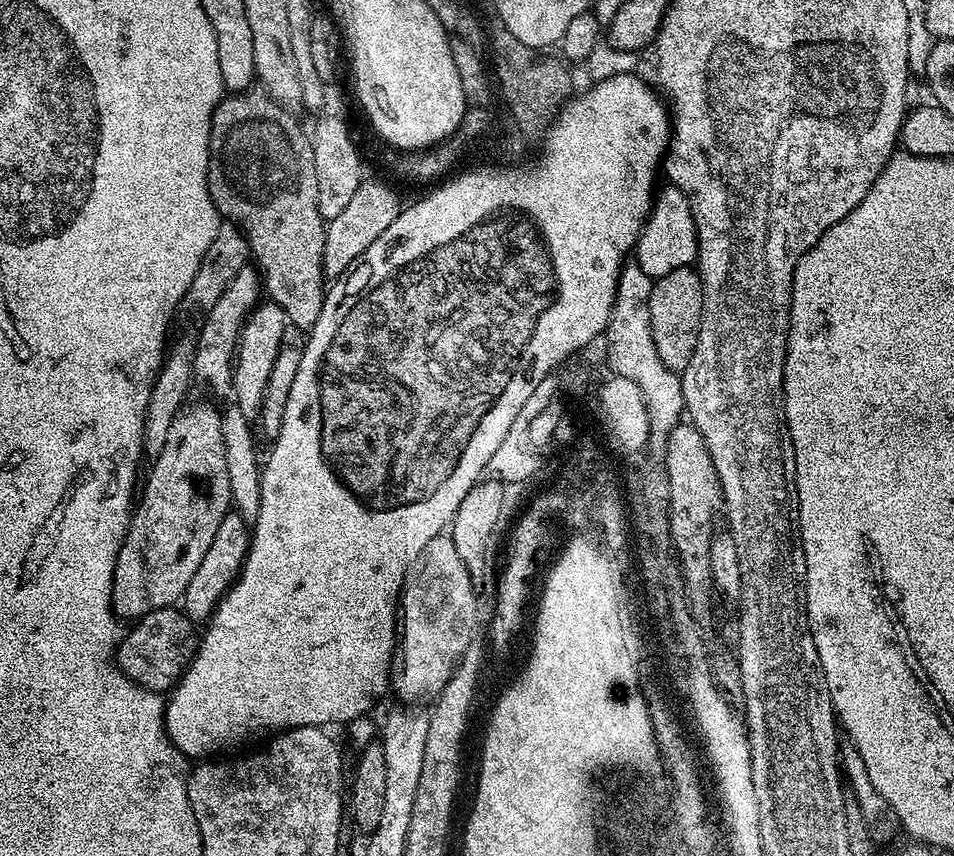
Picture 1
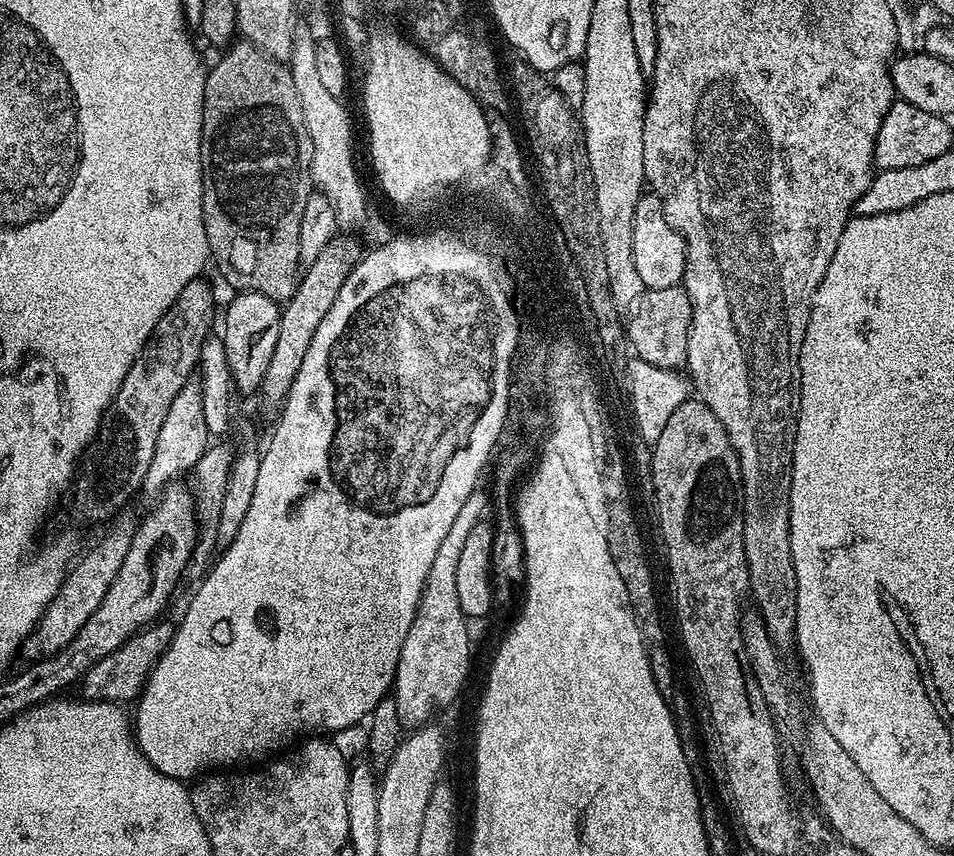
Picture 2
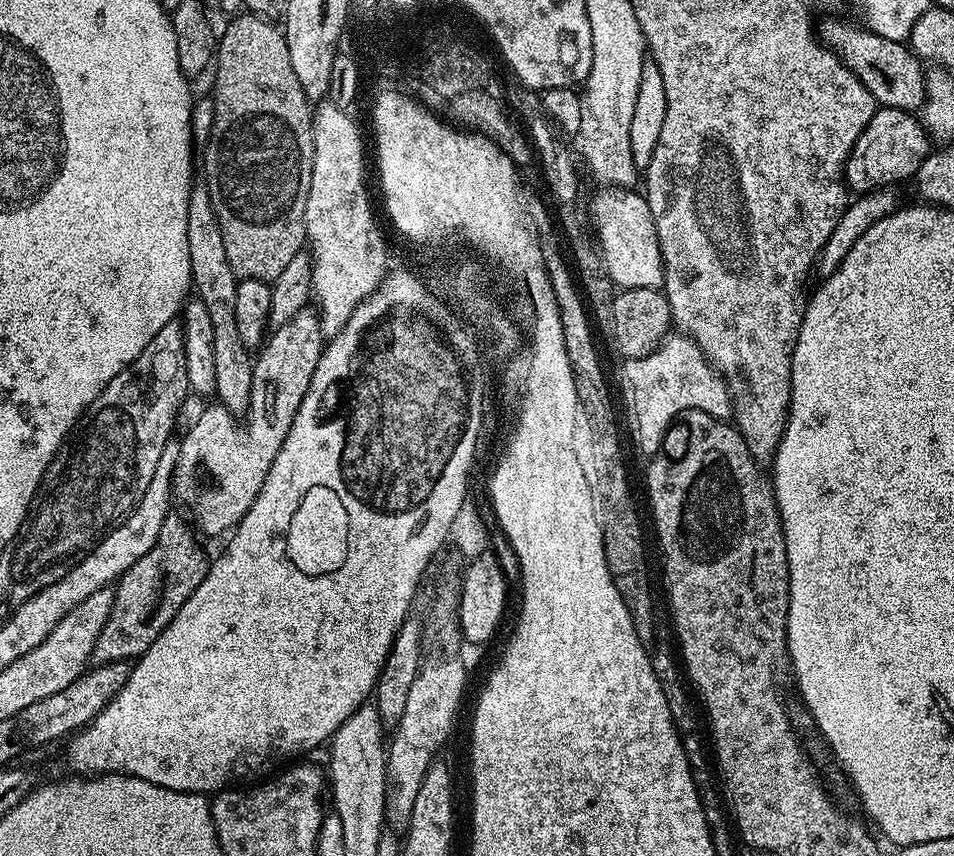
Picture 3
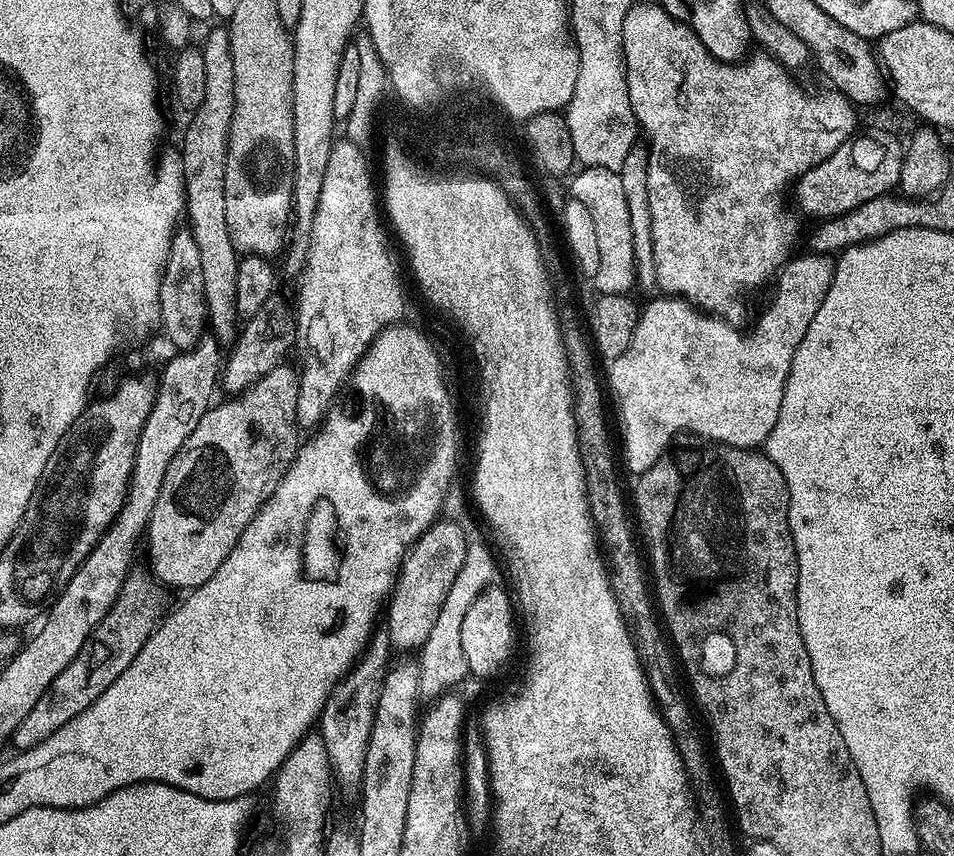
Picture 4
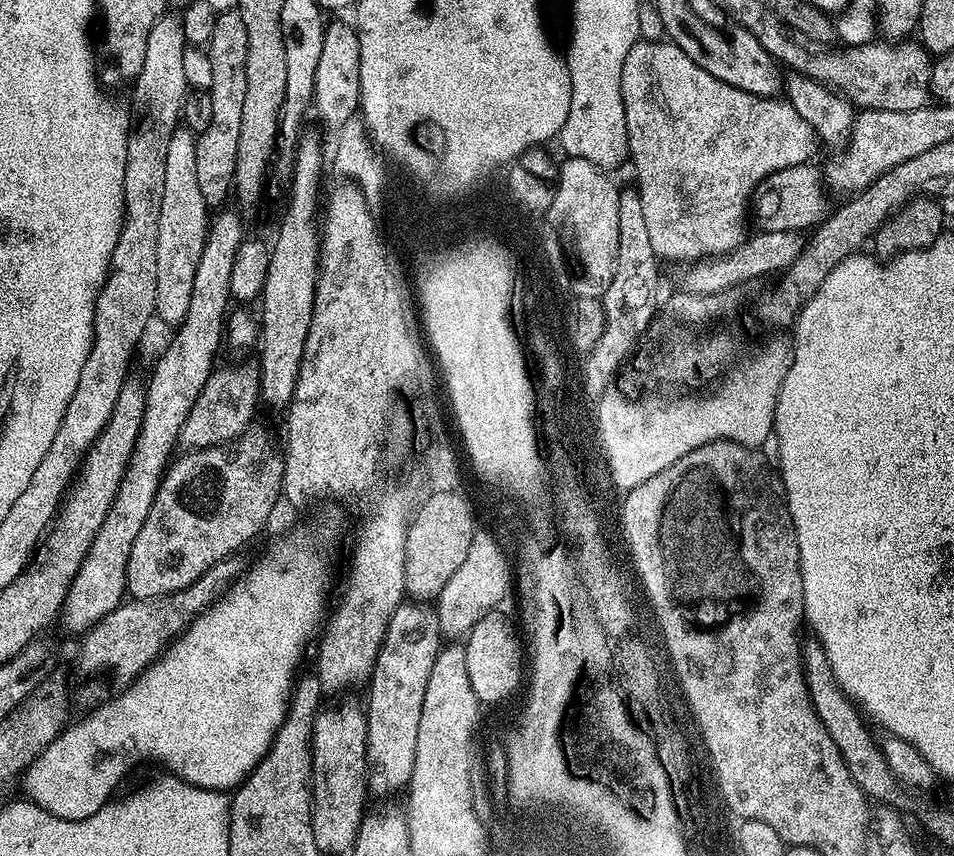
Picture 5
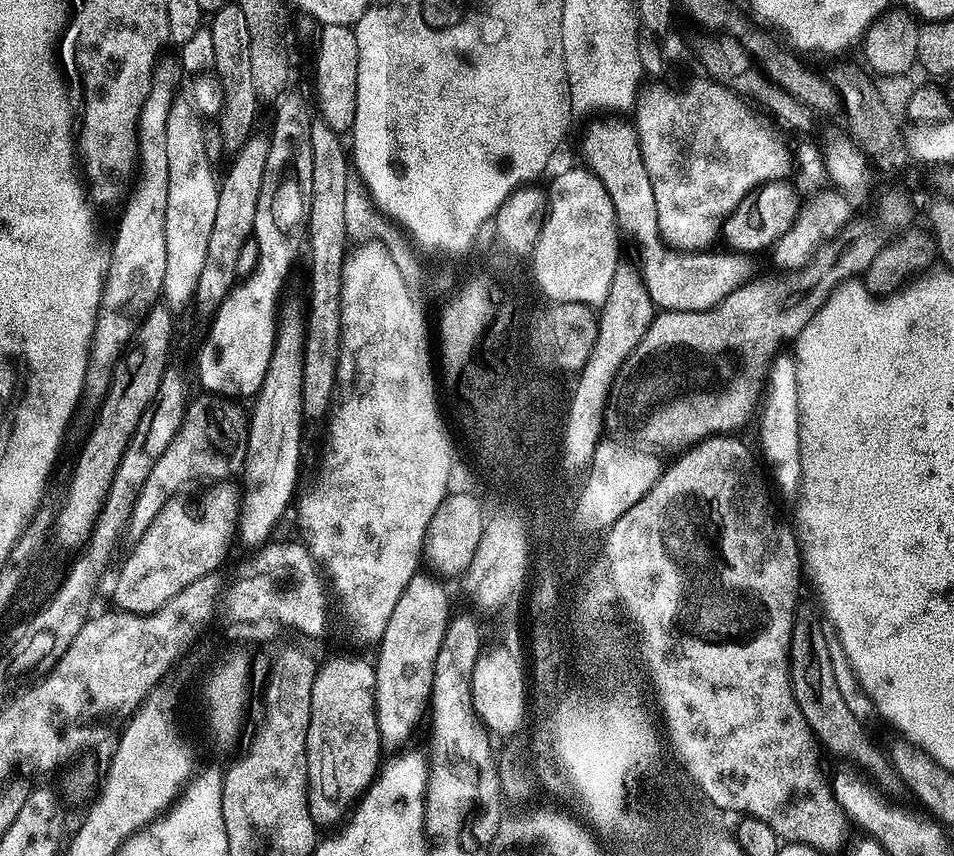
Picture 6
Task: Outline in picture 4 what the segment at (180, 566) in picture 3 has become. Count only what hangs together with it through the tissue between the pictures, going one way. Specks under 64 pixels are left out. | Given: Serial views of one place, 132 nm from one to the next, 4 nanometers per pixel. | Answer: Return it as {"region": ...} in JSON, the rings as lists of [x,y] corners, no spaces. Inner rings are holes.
{"region":[[[148,574],[137,578],[136,596],[132,596],[132,584],[124,583],[118,598],[112,603],[112,609],[108,611],[106,618],[102,618],[102,622],[98,622],[98,626],[94,626],[82,650],[78,650],[74,662],[70,662],[70,666],[66,666],[66,670],[62,670],[62,674],[54,678],[48,692],[38,698],[34,710],[30,710],[28,717],[12,735],[11,743],[17,744],[17,749],[38,746],[38,742],[54,734],[54,730],[66,726],[70,718],[82,714],[82,710],[94,703],[107,690],[110,682],[114,682],[114,678],[118,678],[118,674],[122,674],[122,670],[126,670],[130,662],[138,658],[138,650],[146,646],[150,634],[154,634],[169,611],[168,596],[163,591],[165,589]]]}

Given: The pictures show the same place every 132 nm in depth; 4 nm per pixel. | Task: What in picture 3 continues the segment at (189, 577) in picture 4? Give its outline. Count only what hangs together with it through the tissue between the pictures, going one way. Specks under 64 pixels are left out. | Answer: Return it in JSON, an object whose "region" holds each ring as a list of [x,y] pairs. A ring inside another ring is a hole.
{"region":[[[311,307],[302,309],[294,314],[294,318],[286,326],[275,329],[259,349],[252,365],[250,406],[243,417],[244,425],[240,428],[236,421],[239,419],[227,408],[215,406],[216,408],[206,409],[189,426],[188,433],[182,436],[176,475],[172,481],[172,494],[177,505],[180,503],[188,507],[187,515],[201,533],[204,531],[210,536],[229,533],[258,498],[266,482],[266,474],[270,474],[270,466],[274,466],[274,458],[278,458],[278,450],[282,450],[282,442],[286,442],[286,436],[290,434],[294,418],[302,406],[302,400],[306,398],[306,390],[310,390],[314,370],[325,347],[326,337],[320,328],[319,315]]]}

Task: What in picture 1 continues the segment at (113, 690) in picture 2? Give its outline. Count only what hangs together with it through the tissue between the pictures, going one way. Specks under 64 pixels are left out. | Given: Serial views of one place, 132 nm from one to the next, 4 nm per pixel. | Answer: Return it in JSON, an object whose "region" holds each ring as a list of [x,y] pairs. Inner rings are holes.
{"region":[[[179,607],[159,608],[141,616],[132,633],[121,639],[120,647],[116,649],[114,663],[124,675],[136,683],[137,688],[146,688],[149,692],[167,693],[175,688],[177,680],[183,676],[198,647],[198,632],[195,632],[194,622]]]}

